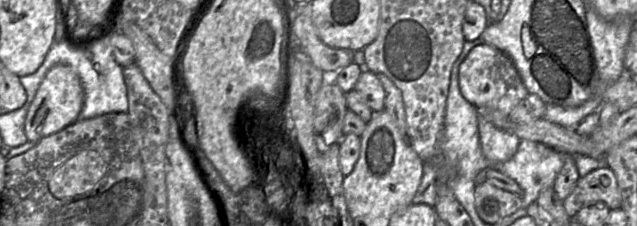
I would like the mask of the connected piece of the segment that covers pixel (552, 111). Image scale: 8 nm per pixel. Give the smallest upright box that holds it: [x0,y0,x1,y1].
[544,95,603,130]

